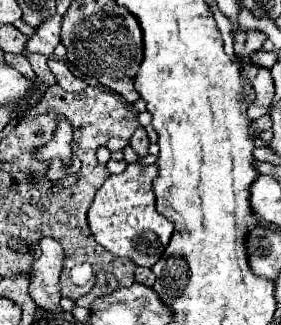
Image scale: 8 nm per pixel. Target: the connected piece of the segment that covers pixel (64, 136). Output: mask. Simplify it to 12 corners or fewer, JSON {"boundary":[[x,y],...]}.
{"boundary":[[63,116],[53,140],[37,150],[39,160],[71,160],[71,124]]}

